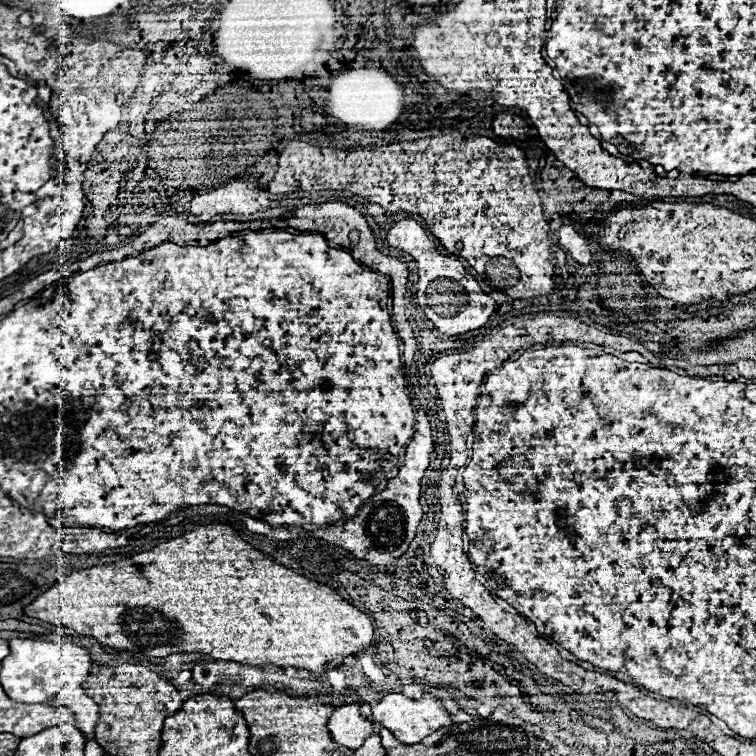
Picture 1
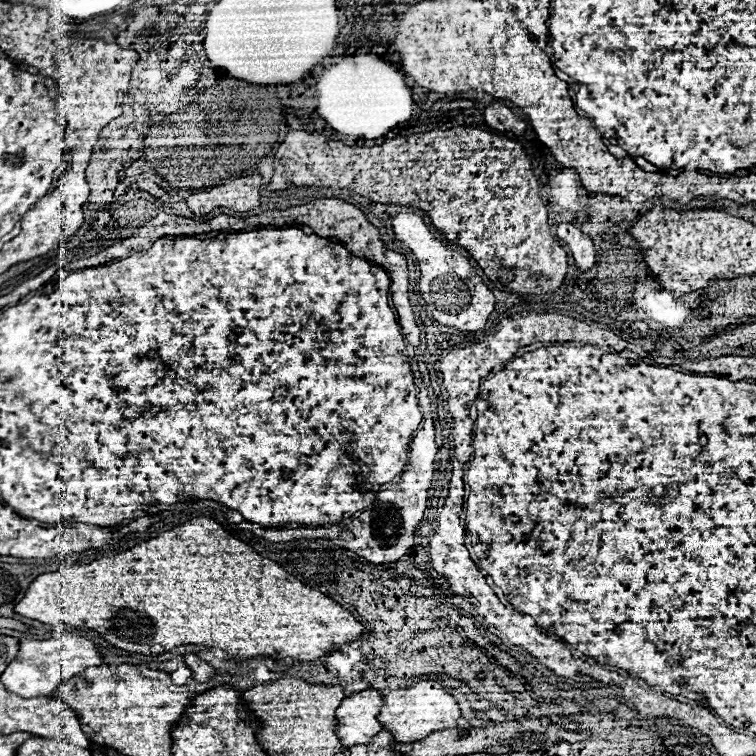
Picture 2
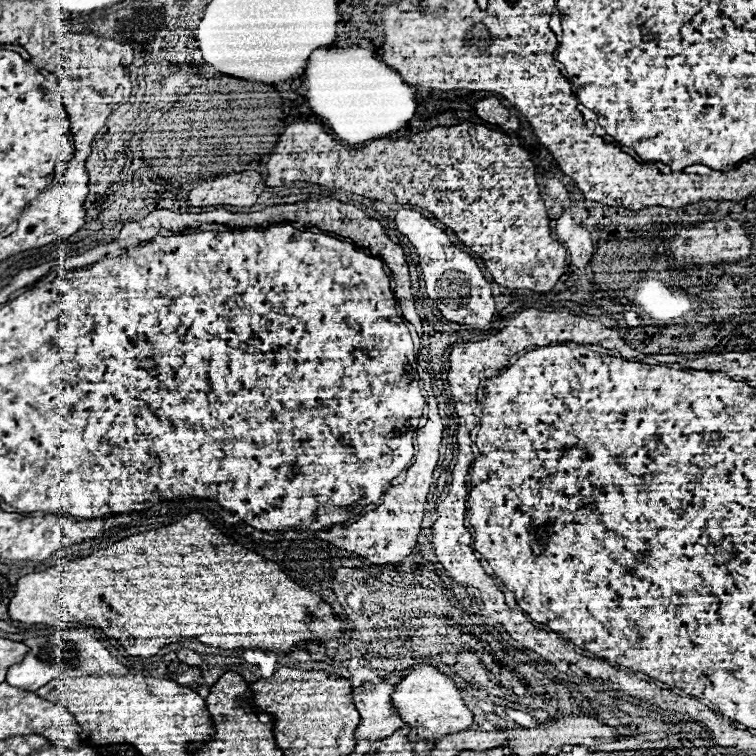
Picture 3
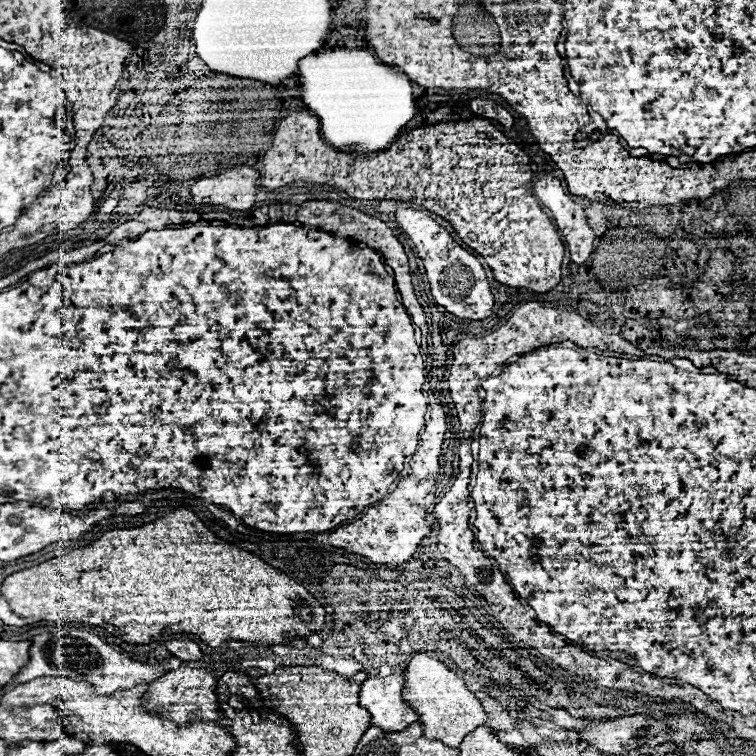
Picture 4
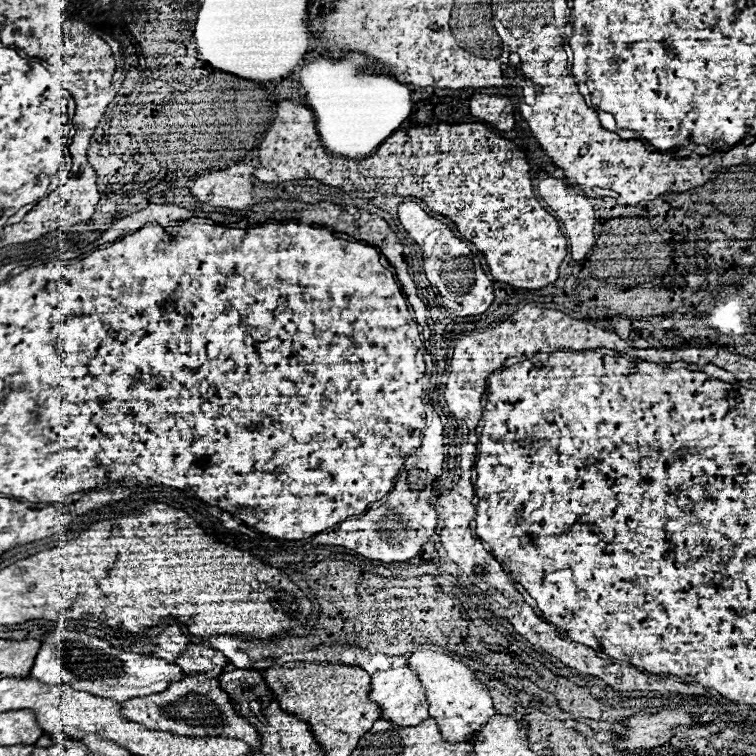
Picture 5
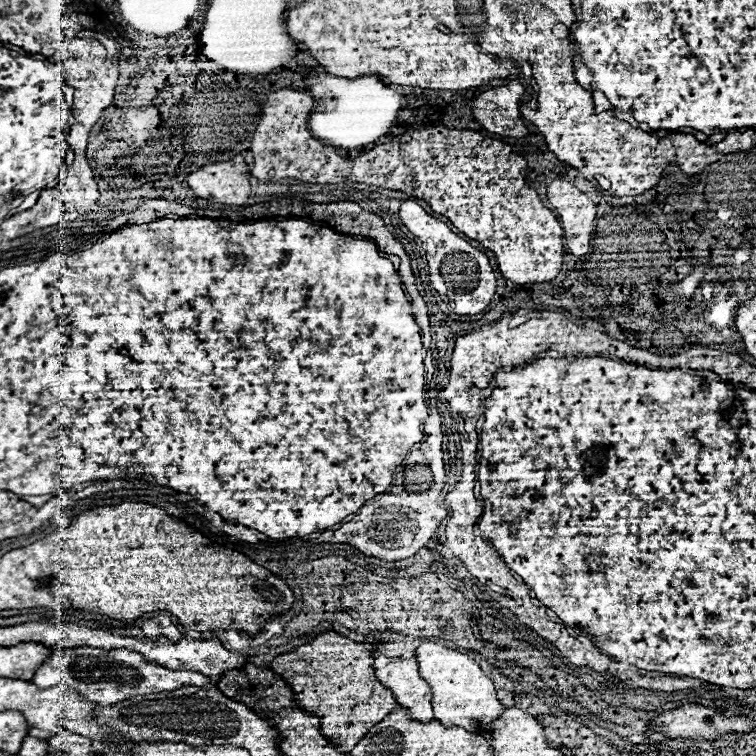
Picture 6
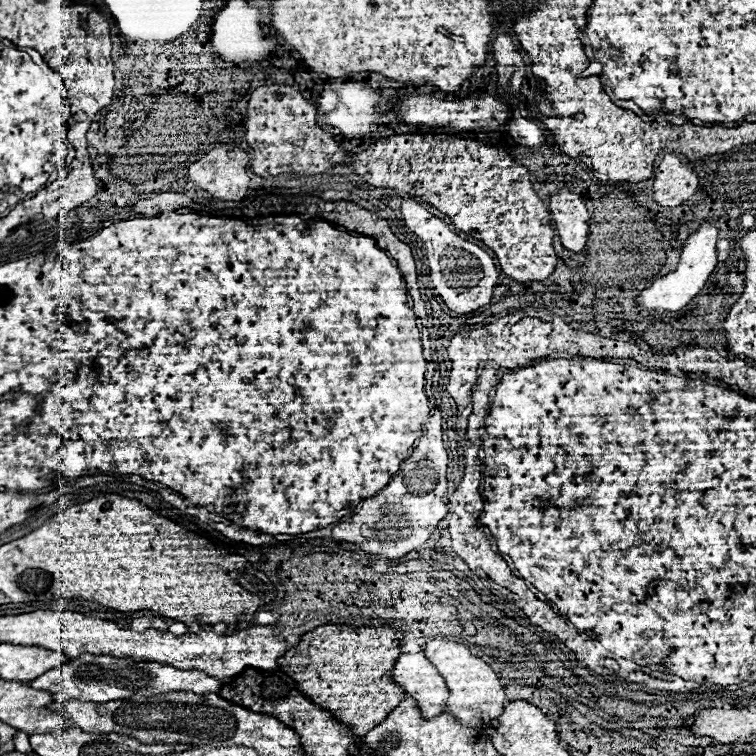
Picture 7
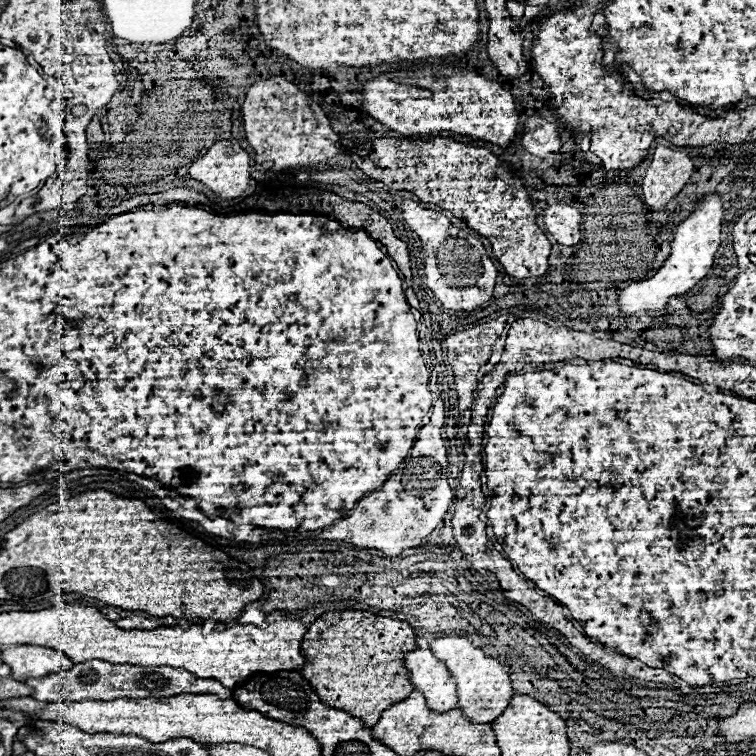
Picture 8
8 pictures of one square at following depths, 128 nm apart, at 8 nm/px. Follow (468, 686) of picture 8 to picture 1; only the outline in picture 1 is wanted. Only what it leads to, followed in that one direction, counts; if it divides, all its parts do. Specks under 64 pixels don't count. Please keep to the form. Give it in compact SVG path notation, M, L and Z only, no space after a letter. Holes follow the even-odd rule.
M390 692L376 706L372 706L372 716L378 724L388 728L398 740L402 740L402 744L418 744L418 740L424 740L426 736L430 736L430 732L436 732L438 728L452 724L448 712L442 708L442 702L432 698L430 694L424 694L424 698L420 700L412 700L400 692Z

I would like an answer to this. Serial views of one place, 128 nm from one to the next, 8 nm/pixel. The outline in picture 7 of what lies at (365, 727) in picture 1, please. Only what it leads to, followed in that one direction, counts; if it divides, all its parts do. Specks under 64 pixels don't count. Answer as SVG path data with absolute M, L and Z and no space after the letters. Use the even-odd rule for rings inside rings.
M422 652L400 654L392 668L394 682L418 702L418 708L426 720L440 716L448 700L448 688L444 678L438 676L434 666Z

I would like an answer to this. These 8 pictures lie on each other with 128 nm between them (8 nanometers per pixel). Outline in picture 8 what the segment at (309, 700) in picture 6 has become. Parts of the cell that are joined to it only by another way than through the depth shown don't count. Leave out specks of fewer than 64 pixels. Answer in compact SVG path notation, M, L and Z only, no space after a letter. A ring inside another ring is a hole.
M362 610L326 612L304 634L304 666L298 670L312 684L320 702L348 712L372 728L382 712L410 696L414 686L404 666L406 652L416 648L416 636L408 622L376 616Z

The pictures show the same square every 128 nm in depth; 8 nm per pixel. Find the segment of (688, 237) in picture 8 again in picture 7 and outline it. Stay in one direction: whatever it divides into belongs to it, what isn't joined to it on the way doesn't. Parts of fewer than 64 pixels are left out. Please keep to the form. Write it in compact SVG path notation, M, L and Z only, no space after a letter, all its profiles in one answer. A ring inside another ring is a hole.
M702 222L702 226L686 240L682 254L680 254L680 264L674 272L658 278L650 288L642 290L638 296L638 306L640 308L660 308L668 312L676 312L684 308L694 296L700 294L704 288L706 280L716 268L716 240L718 240L718 228L710 222Z

